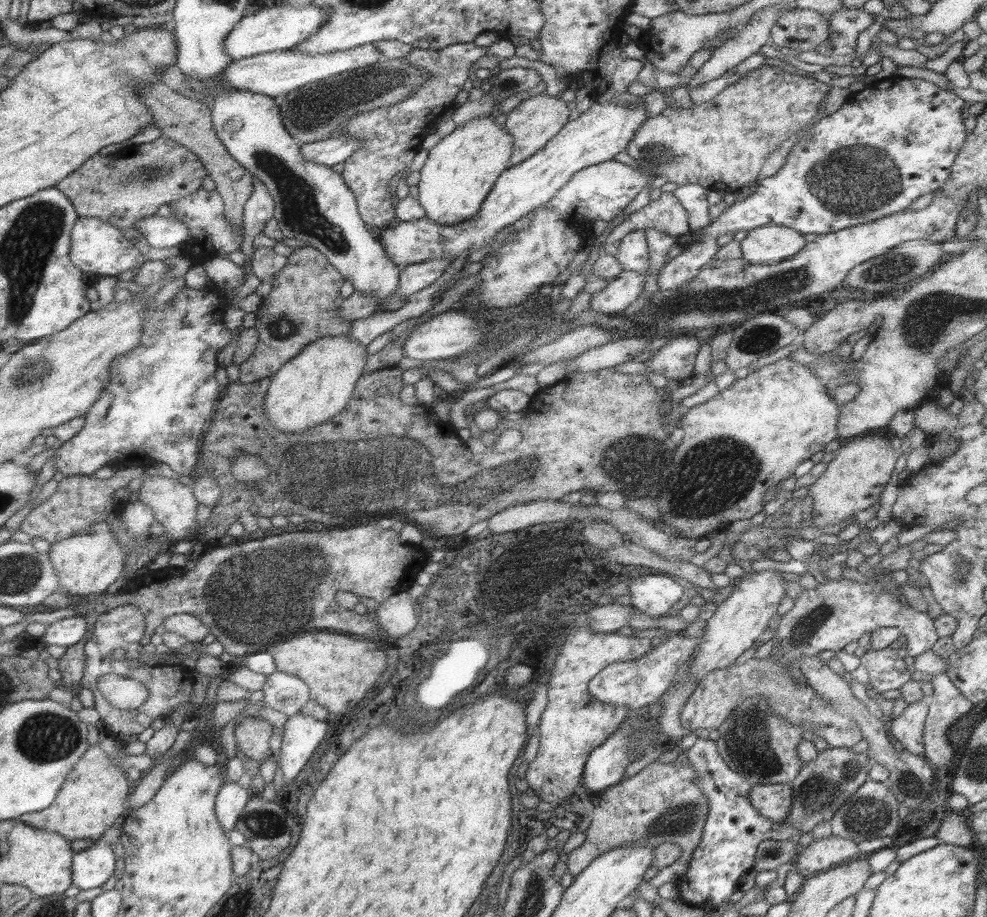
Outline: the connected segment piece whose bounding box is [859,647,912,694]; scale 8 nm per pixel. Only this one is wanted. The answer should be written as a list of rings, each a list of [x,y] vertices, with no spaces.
[[[885,647],[879,650],[869,649],[860,657],[861,666],[867,670],[868,682],[877,693],[895,691],[905,685],[912,677],[907,671],[899,672],[893,666],[895,659],[900,656],[898,650]]]

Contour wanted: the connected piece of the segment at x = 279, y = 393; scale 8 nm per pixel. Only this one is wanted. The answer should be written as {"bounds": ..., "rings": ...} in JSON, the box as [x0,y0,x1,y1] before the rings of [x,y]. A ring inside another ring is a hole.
{"bounds":[263,335,368,432],"rings":[[[349,335],[325,336],[309,342],[292,359],[284,362],[269,377],[263,401],[268,421],[280,431],[301,432],[321,424],[345,408],[352,398],[357,379],[366,365],[368,354]]]}

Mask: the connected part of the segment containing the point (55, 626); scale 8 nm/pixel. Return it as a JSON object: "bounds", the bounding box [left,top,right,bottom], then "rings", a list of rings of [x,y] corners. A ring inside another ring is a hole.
{"bounds":[42,614,87,647],"rings":[[[78,614],[73,615],[45,626],[42,639],[46,645],[69,647],[76,644],[87,633],[86,628],[85,619]]]}

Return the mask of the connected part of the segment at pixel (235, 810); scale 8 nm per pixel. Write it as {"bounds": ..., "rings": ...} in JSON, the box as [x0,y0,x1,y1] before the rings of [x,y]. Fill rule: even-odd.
{"bounds":[214,780,252,833],"rings":[[[225,780],[219,787],[214,809],[217,822],[225,833],[235,827],[239,813],[252,796],[250,788],[243,788],[235,781]]]}

